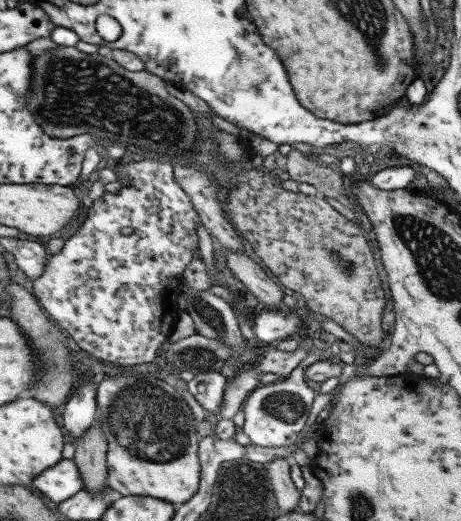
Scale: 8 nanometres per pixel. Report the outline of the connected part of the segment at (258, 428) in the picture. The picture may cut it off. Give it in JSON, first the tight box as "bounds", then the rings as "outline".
{"bounds":[243,367,316,447],"outline":[[[298,367],[292,375],[281,378],[272,384],[259,385],[244,402],[245,422],[243,432],[248,435],[252,444],[260,447],[292,446],[308,417],[314,403],[316,392],[304,381],[303,370]]]}

